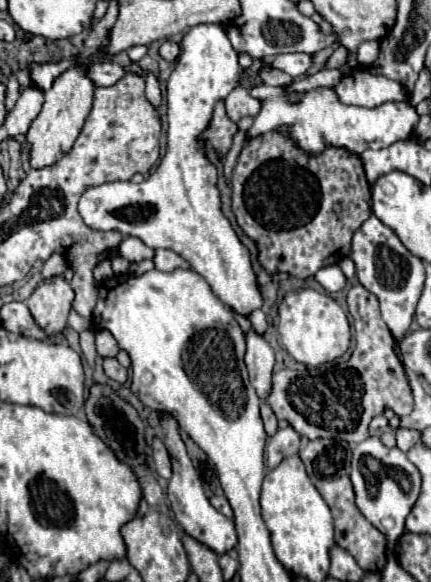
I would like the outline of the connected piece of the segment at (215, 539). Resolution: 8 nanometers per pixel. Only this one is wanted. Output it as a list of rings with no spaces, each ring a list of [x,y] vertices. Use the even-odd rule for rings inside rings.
[[[163,417],[161,419],[161,435],[163,435],[163,443],[171,455],[171,463],[173,463],[173,477],[169,479],[169,487],[167,487],[167,499],[173,511],[175,521],[179,523],[179,527],[183,529],[183,533],[187,533],[189,537],[193,537],[195,541],[207,545],[211,551],[215,551],[217,555],[225,555],[227,551],[231,551],[237,545],[237,533],[235,533],[235,525],[231,519],[227,519],[225,515],[221,515],[207,499],[201,479],[185,451],[185,445],[179,437],[179,425],[173,417]]]

